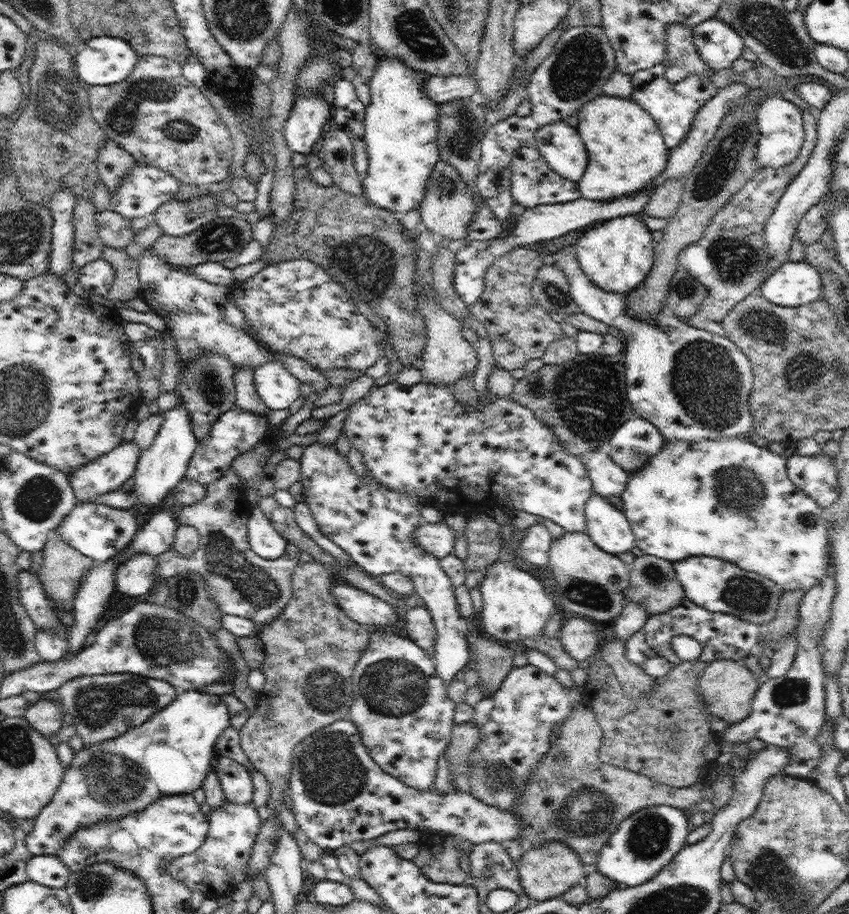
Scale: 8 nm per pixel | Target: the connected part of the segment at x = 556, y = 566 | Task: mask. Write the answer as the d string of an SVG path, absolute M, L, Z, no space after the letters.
M566 532L552 540L549 550L549 568L556 581L556 599L562 609L571 610L582 617L598 621L613 621L623 610L625 591L630 584L630 567L617 556L598 548L587 532Z

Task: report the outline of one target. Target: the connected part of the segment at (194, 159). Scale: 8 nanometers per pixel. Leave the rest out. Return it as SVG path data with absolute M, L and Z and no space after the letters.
M140 55L128 78L112 85L91 85L87 91L94 120L108 139L127 150L139 163L168 171L180 184L201 188L228 177L234 155L230 132L202 90L184 77L180 63L160 55Z

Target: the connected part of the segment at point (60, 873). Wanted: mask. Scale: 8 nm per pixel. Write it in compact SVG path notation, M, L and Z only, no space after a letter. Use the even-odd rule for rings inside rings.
M38 855L26 866L28 880L52 888L64 889L69 879L68 866L56 855Z

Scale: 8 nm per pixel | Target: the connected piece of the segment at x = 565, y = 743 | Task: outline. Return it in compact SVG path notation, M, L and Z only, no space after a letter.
M576 703L563 722L560 741L551 746L551 750L538 764L532 777L527 779L529 782L521 800L510 808L510 811L516 811L520 815L522 830L516 836L516 840L521 846L527 849L527 847L539 846L544 841L562 841L578 854L586 873L597 869L598 858L608 839L616 832L618 825L637 810L647 806L670 805L689 812L696 808L696 803L700 800L706 798L712 800L714 796L708 783L701 782L682 789L670 788L648 776L601 762L599 755L603 737L604 731L587 703Z

